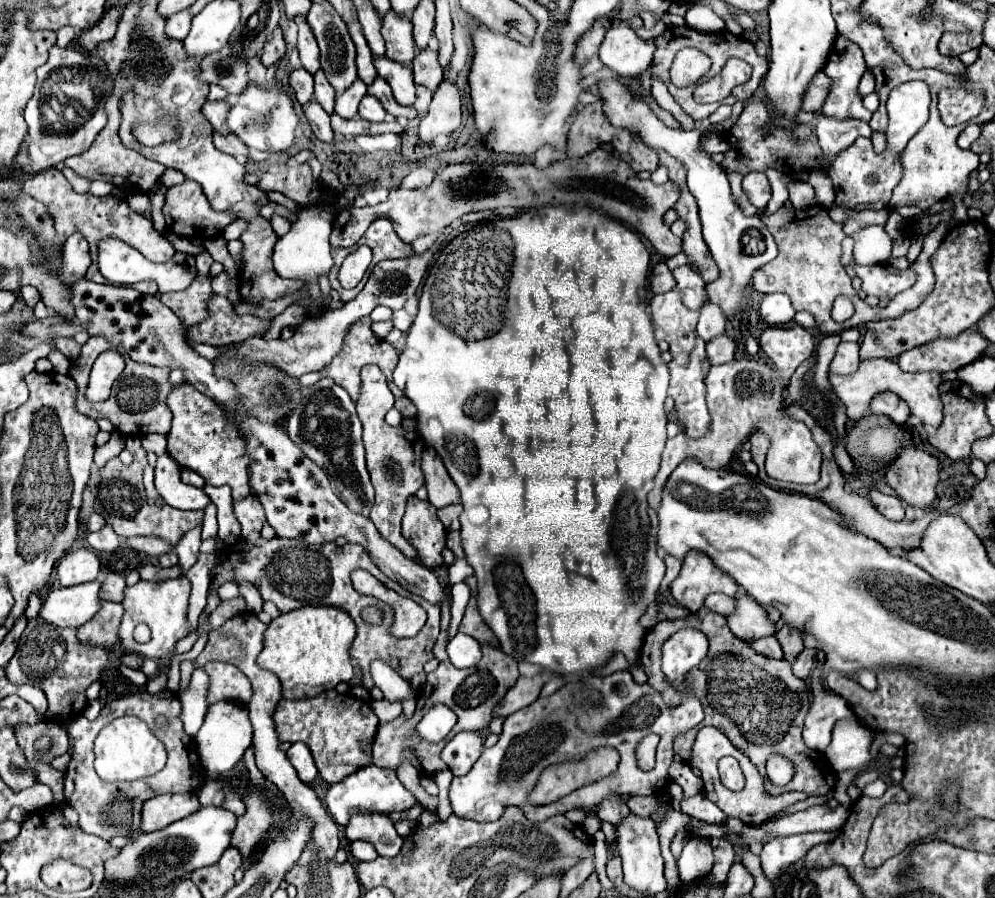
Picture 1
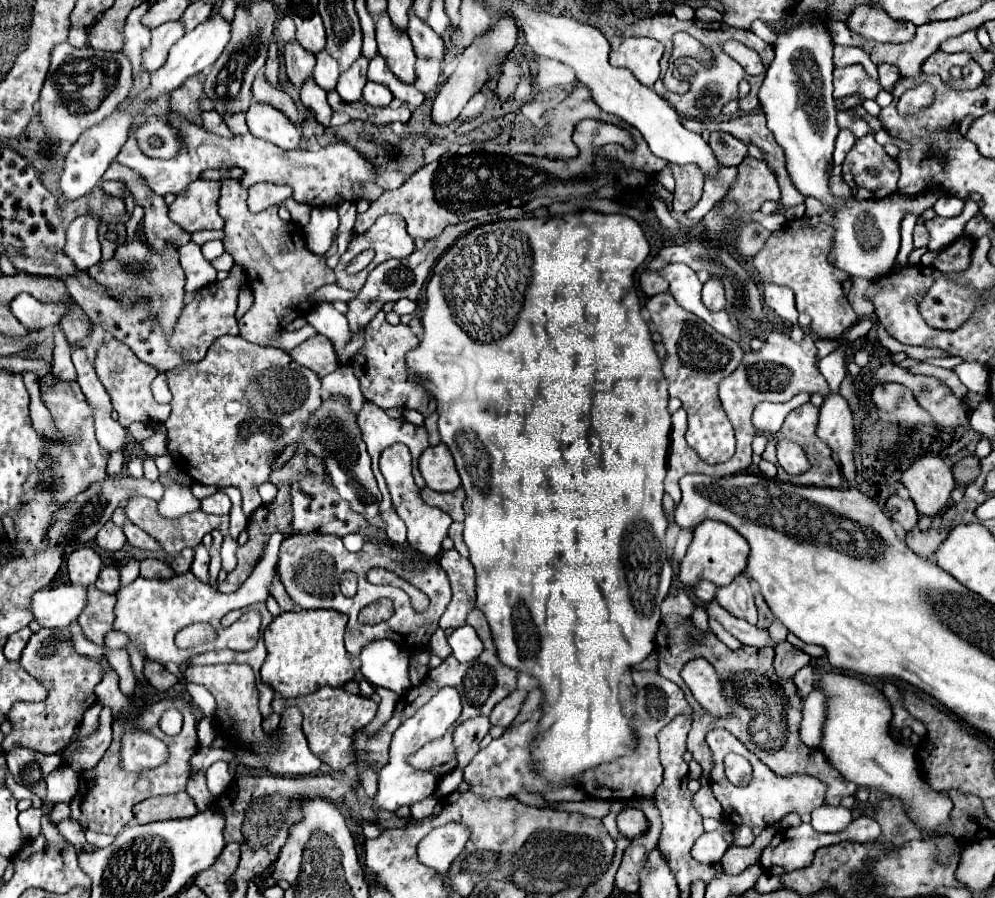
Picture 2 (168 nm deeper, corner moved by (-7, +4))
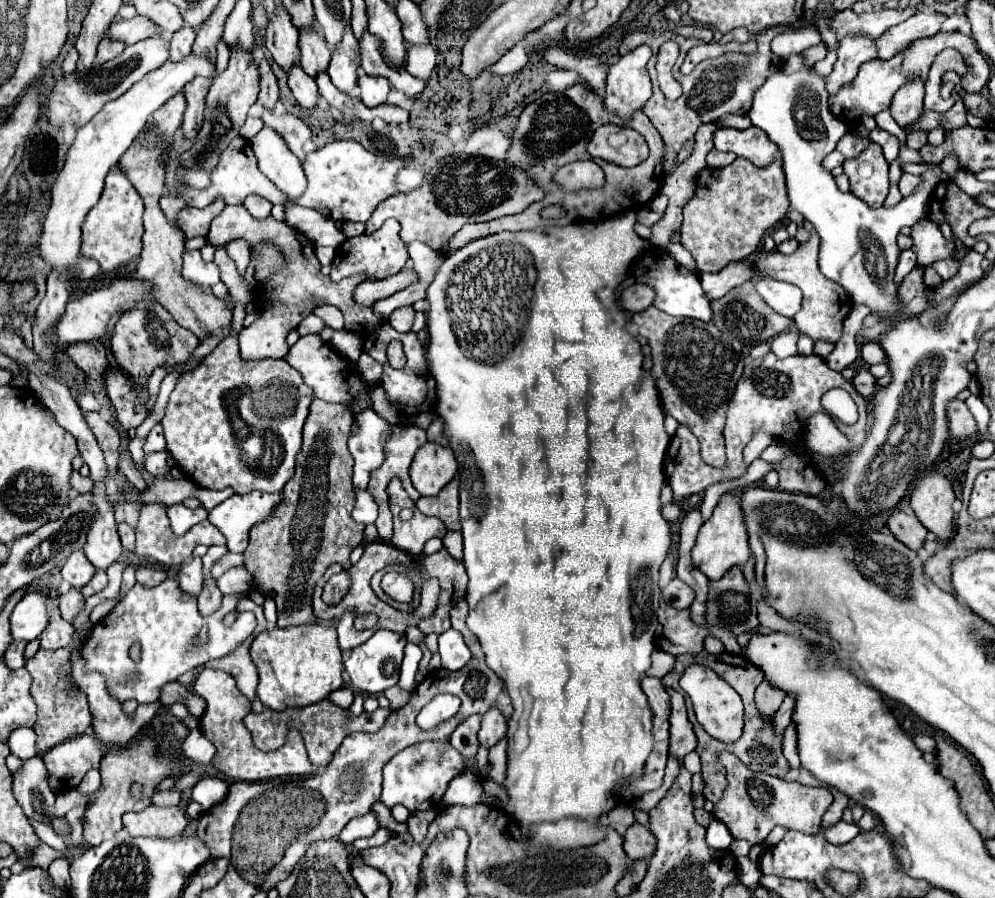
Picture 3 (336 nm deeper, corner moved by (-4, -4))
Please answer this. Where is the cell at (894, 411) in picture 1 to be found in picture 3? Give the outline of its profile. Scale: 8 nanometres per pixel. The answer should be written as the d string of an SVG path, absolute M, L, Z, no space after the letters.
M859 371L853 379L853 385L855 389L863 395L863 397L873 397L877 393L877 383L875 383L875 377L869 373L869 371Z

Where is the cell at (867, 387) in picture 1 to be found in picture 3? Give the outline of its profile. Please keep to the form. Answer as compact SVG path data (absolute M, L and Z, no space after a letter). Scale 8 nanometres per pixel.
M951 399L947 403L947 421L949 421L949 431L953 437L969 437L977 433L973 415L969 413L967 405L959 399Z

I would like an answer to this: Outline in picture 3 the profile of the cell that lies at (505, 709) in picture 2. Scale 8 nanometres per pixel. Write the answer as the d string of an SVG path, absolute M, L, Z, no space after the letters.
M497 707L489 709L485 715L483 715L483 721L481 721L481 733L479 733L479 743L481 745L487 745L487 747L493 747L499 739L503 739L507 733L507 719L501 715L501 711Z

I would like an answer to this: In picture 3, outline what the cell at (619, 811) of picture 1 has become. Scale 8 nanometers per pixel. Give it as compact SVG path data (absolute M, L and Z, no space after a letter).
M633 823L627 833L623 835L625 843L623 849L627 855L631 855L629 859L643 859L643 857L651 857L655 851L655 837L649 829L645 829L641 823Z

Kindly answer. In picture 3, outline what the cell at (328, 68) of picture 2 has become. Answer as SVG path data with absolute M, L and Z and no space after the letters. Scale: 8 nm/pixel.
M317 29L301 31L299 47L301 47L301 69L307 75L317 77L319 73L327 71L329 61L331 61L331 51L325 39L321 39L321 33Z

